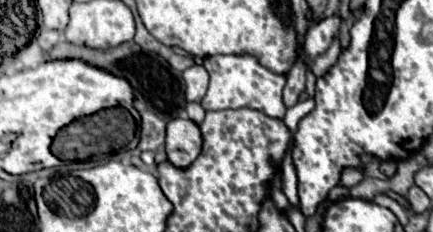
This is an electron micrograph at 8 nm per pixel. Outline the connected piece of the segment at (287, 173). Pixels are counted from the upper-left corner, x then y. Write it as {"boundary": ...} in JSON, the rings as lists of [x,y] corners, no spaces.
{"boundary":[[[291,139],[290,147],[284,157],[282,162],[282,187],[281,190],[288,198],[292,207],[300,207],[299,198],[298,198],[298,180],[293,164],[293,159],[291,156],[291,149],[293,145],[293,139]]]}

